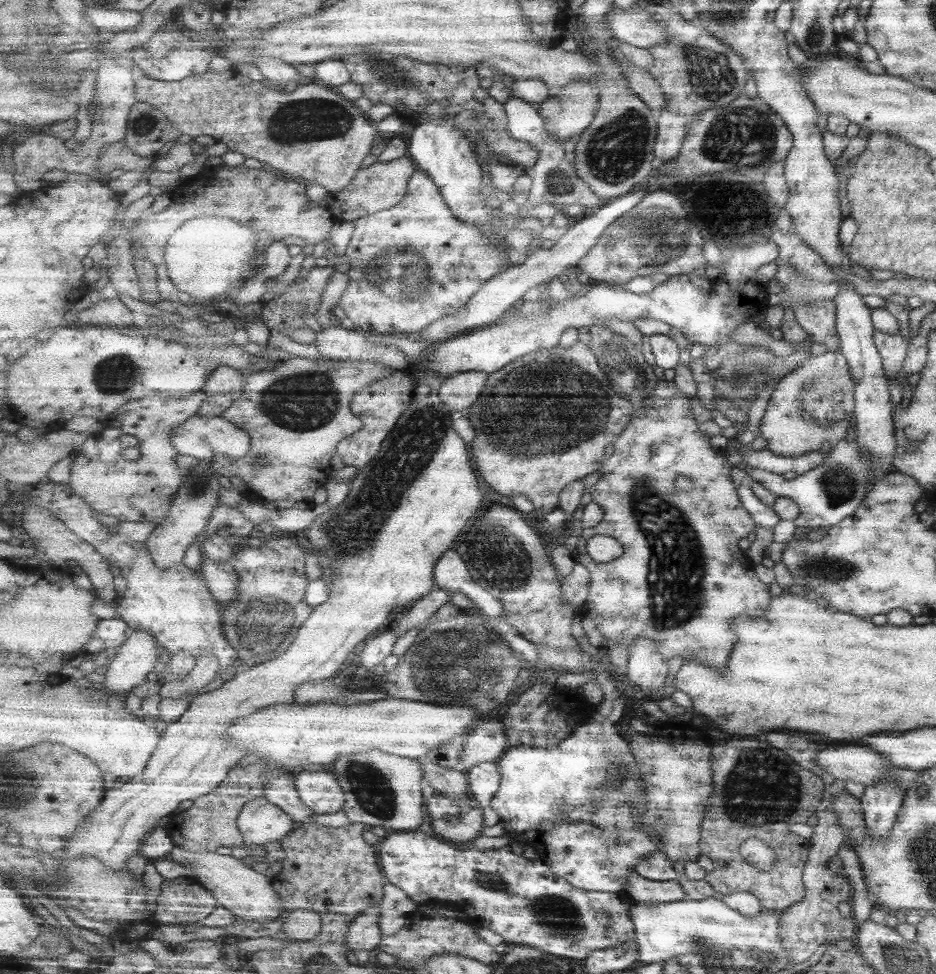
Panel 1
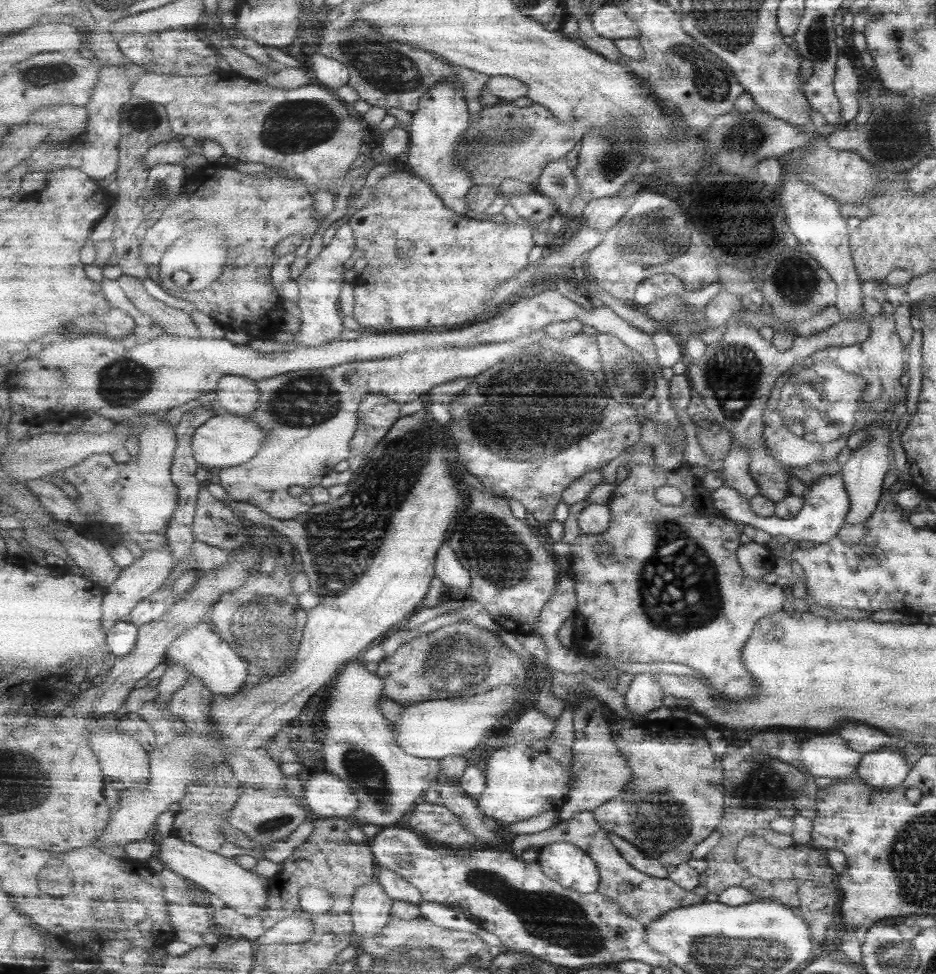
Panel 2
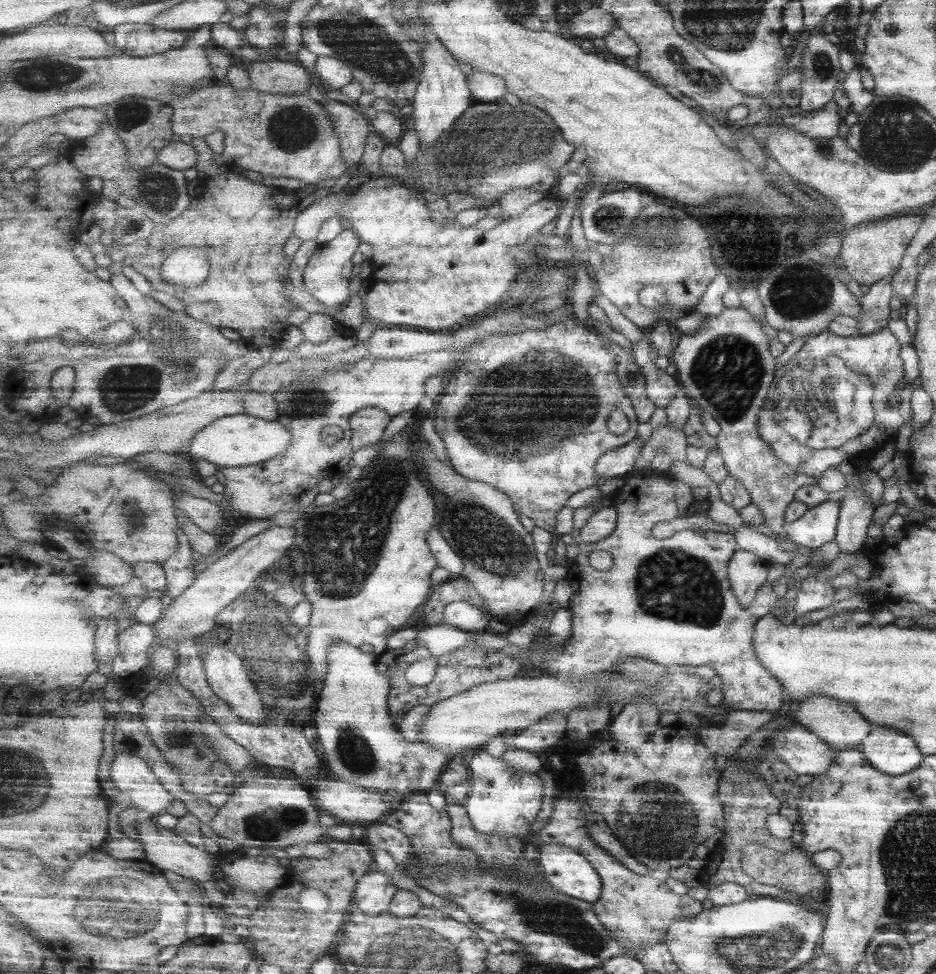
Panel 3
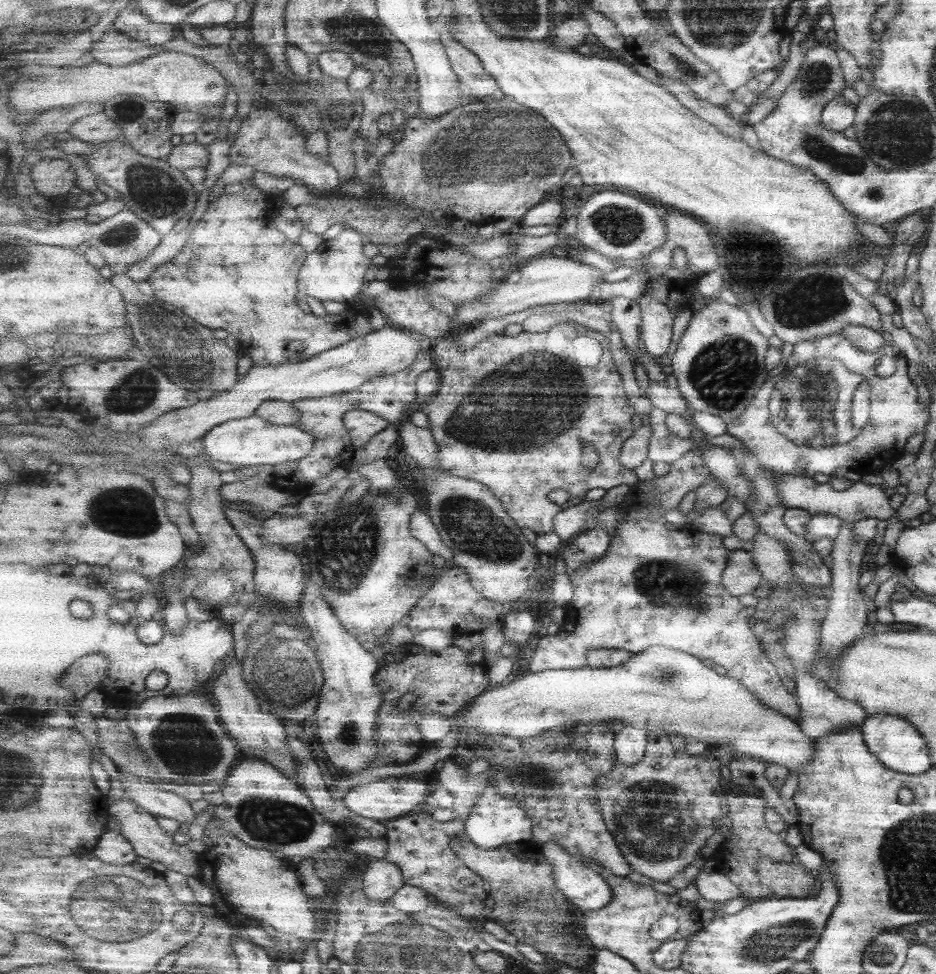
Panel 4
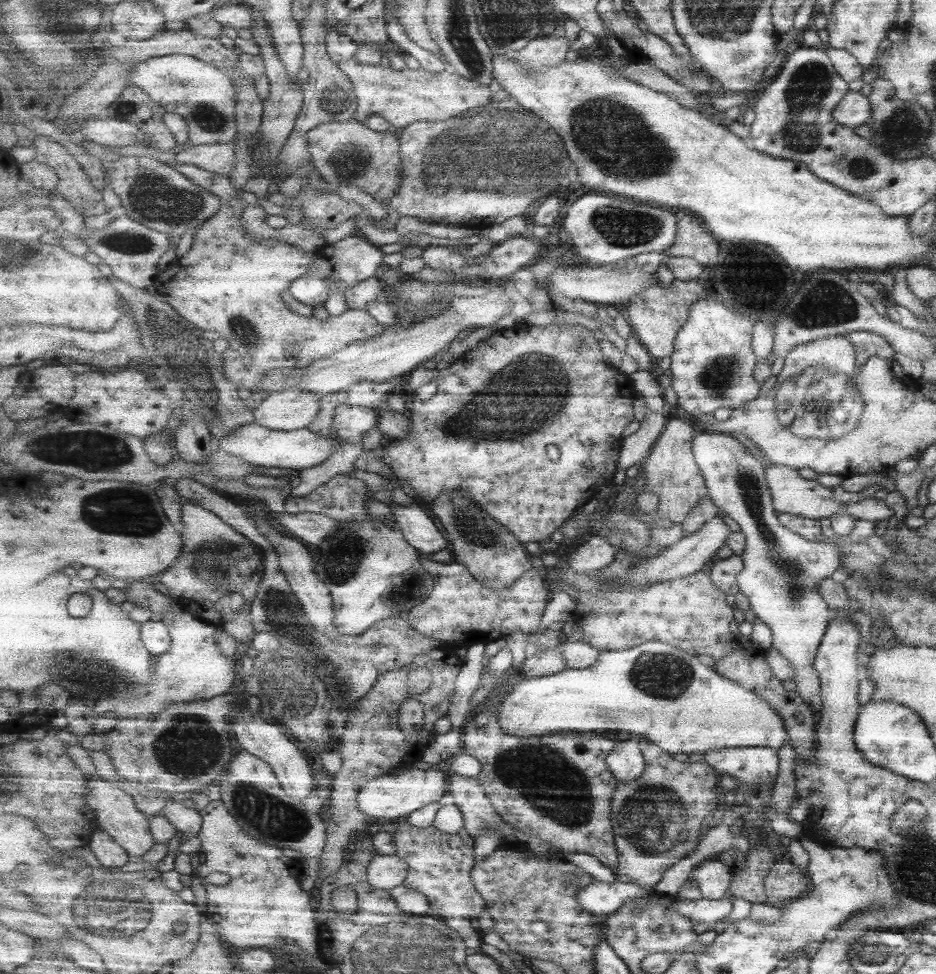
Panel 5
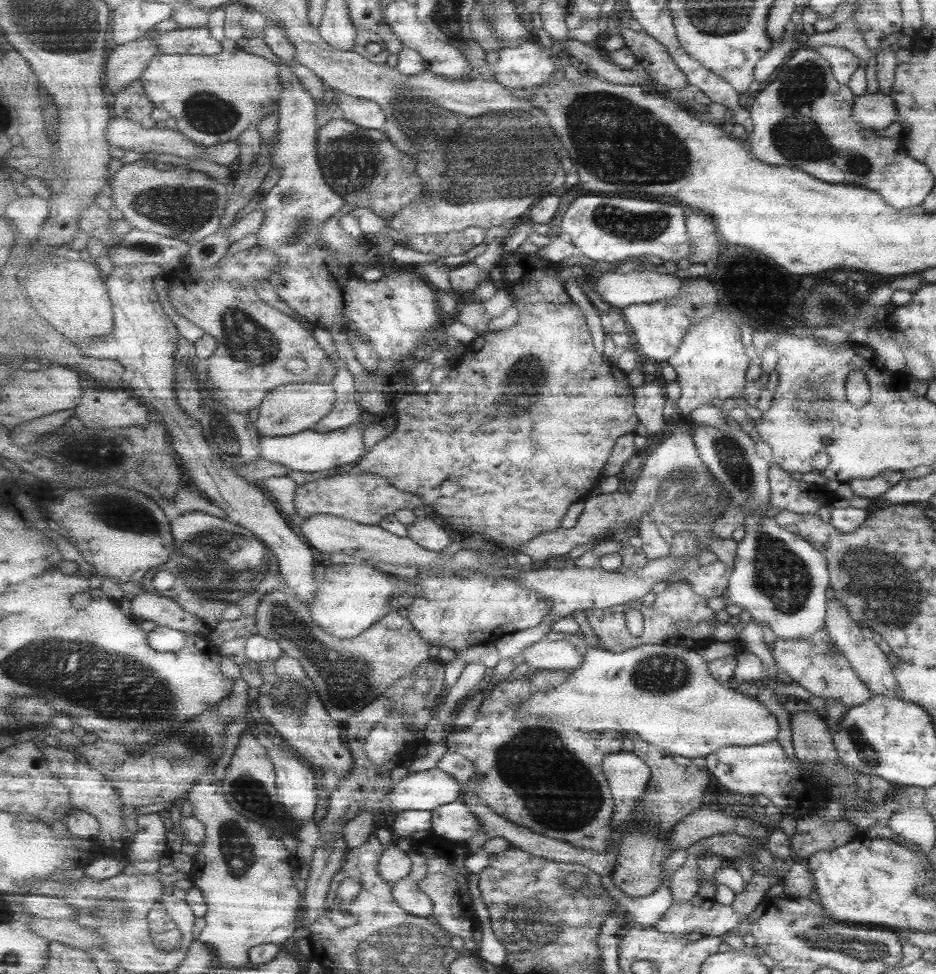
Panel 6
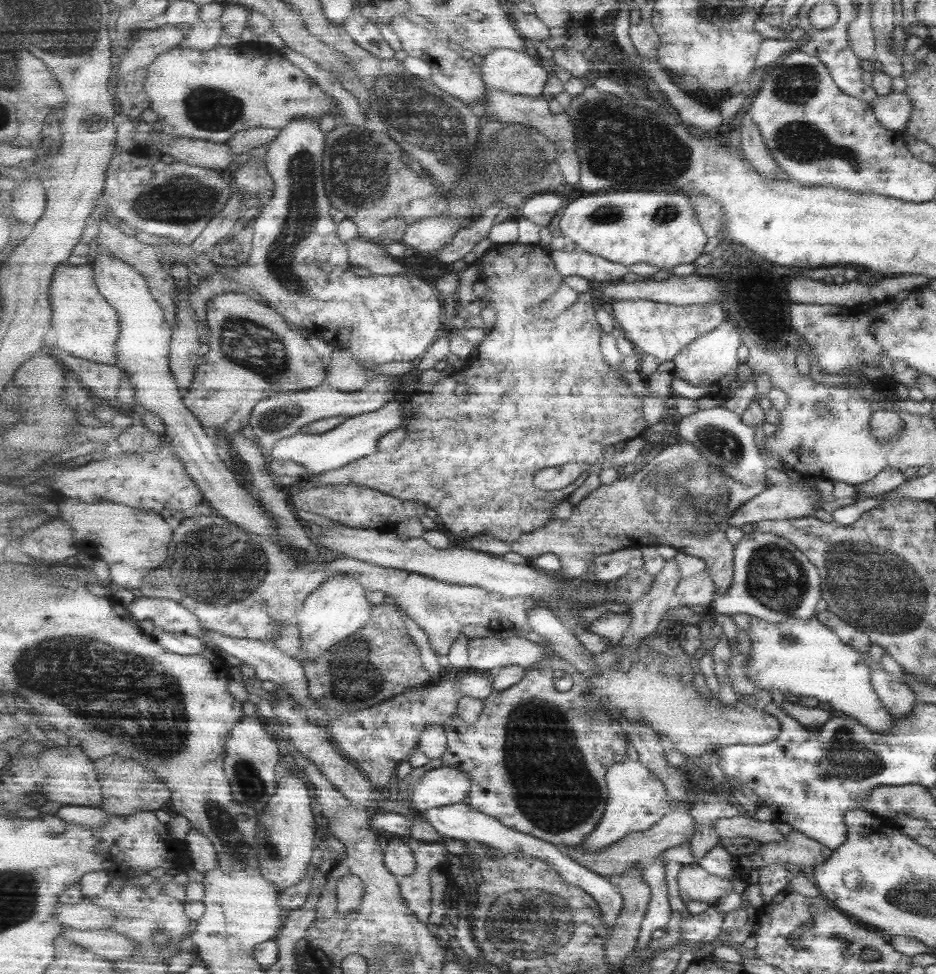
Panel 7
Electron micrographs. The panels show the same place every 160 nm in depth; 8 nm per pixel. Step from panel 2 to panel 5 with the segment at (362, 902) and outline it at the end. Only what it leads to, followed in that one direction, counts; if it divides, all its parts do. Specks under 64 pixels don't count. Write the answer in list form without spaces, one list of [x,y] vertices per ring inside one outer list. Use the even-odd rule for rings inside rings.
[[[377,854],[368,866],[368,880],[375,888],[384,891],[392,891],[405,884],[409,874],[410,865],[396,854]]]

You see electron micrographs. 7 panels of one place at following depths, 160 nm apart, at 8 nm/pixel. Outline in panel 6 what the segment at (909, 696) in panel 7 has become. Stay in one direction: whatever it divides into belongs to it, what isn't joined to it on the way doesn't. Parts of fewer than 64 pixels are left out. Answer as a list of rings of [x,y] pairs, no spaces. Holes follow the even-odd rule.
[[[834,597],[829,602],[825,627],[830,634],[832,642],[840,649],[842,655],[847,657],[850,665],[867,683],[867,686],[873,691],[874,695],[896,696],[898,688],[892,673],[892,665],[887,661],[886,655],[879,649],[878,642],[862,633],[863,626],[855,622],[851,618],[848,608]]]

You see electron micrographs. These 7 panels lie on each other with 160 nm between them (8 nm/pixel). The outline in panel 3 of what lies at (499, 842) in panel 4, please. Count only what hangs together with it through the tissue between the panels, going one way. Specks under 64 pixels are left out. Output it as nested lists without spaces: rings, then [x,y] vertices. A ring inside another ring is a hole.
[[[486,750],[474,755],[468,762],[470,791],[463,803],[477,832],[507,839],[517,836],[532,840],[531,824],[539,816],[543,802],[543,780],[537,773],[518,773],[505,764],[501,757],[491,756]]]

